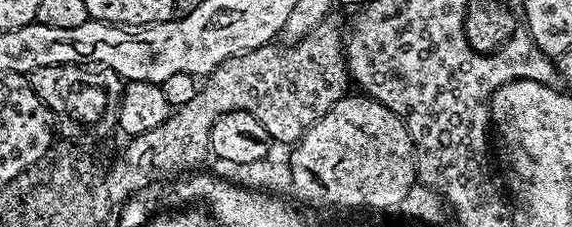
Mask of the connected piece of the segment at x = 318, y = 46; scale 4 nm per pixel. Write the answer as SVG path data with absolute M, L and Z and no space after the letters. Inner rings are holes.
M324 21L301 41L269 43L222 62L203 78L202 87L197 88L193 98L179 106L166 123L127 142L124 154L111 162L116 173L107 170L108 185L104 185L104 189L108 189L108 201L112 201L116 191L118 207L118 199L124 200L126 193L132 193L136 181L146 182L146 173L150 173L153 181L158 175L187 174L203 166L204 156L210 153L211 128L227 112L254 115L266 127L273 142L299 141L315 121L322 119L322 115L349 92L350 76L344 60L342 29L334 21Z

